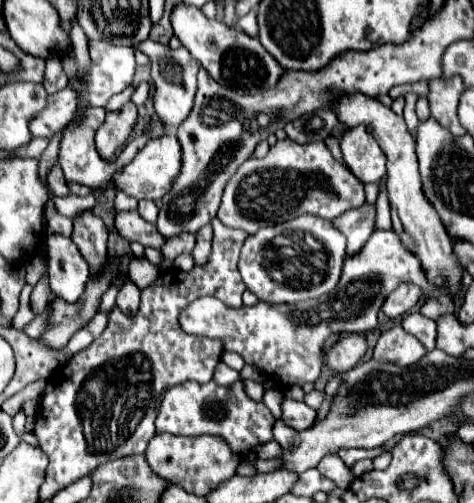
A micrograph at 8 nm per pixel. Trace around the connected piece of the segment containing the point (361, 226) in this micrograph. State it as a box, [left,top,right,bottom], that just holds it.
[333,204,375,256]

